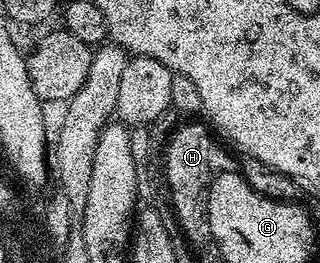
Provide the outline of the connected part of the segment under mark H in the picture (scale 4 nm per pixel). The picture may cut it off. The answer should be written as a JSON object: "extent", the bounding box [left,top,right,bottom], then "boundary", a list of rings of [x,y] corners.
{"extent":[164,124,229,246],"boundary":[[[181,124],[166,142],[168,154],[164,157],[164,173],[168,176],[168,193],[172,196],[172,209],[176,212],[177,223],[180,224],[177,225],[179,232],[183,233],[193,246],[204,245],[212,241],[208,218],[208,192],[216,174],[229,168],[228,157],[224,154],[225,146],[217,140],[207,124],[183,125]]]}

